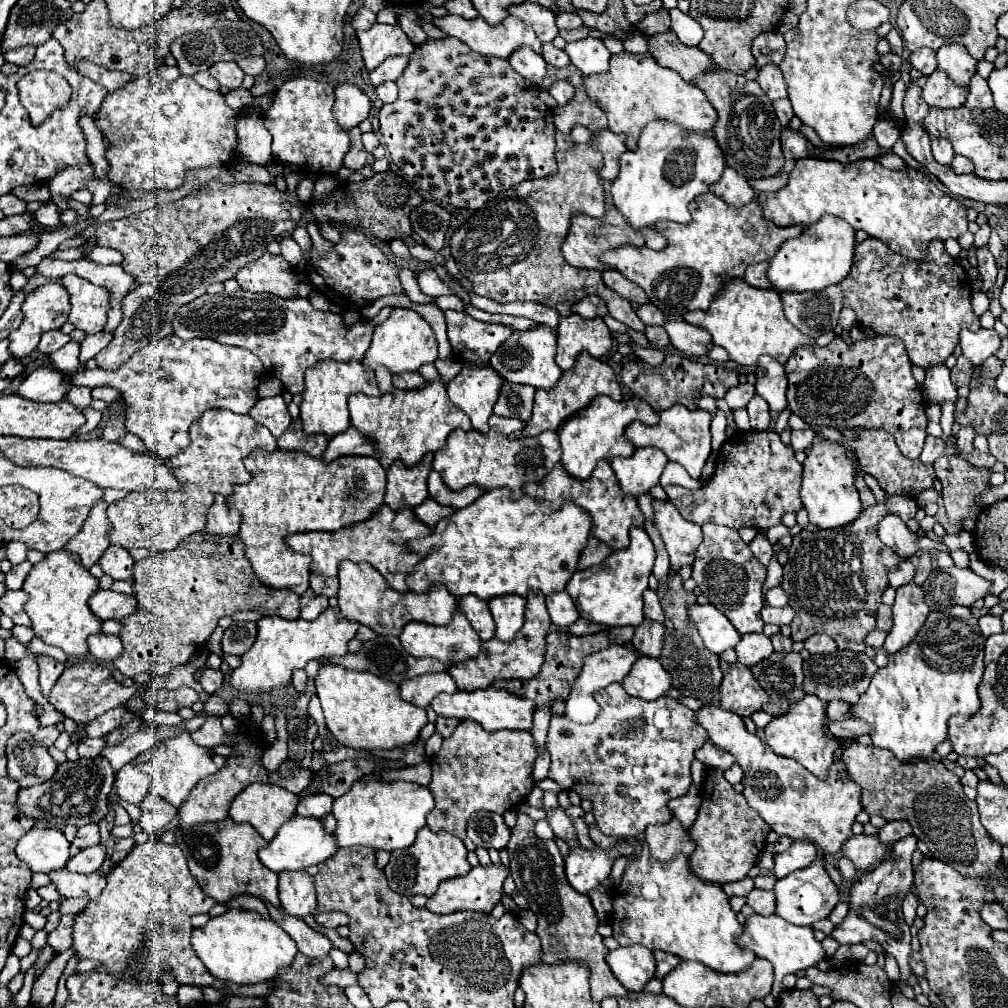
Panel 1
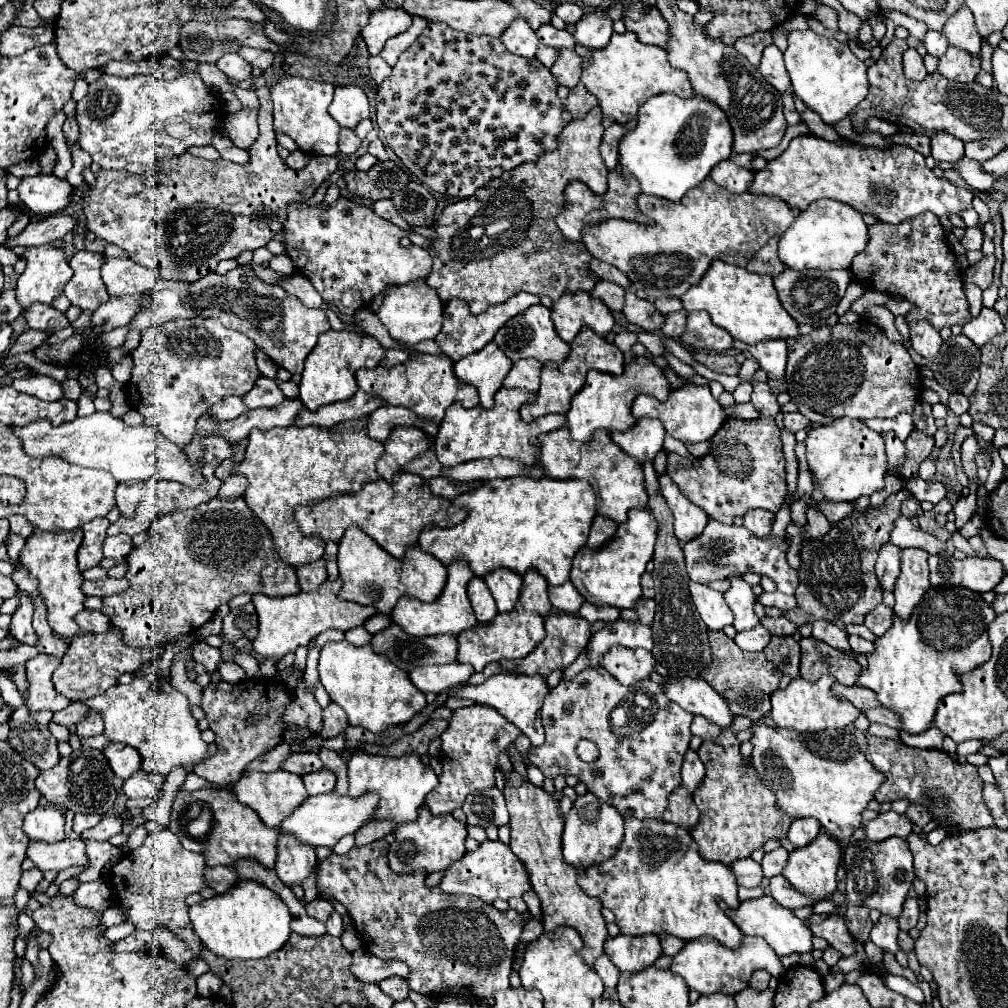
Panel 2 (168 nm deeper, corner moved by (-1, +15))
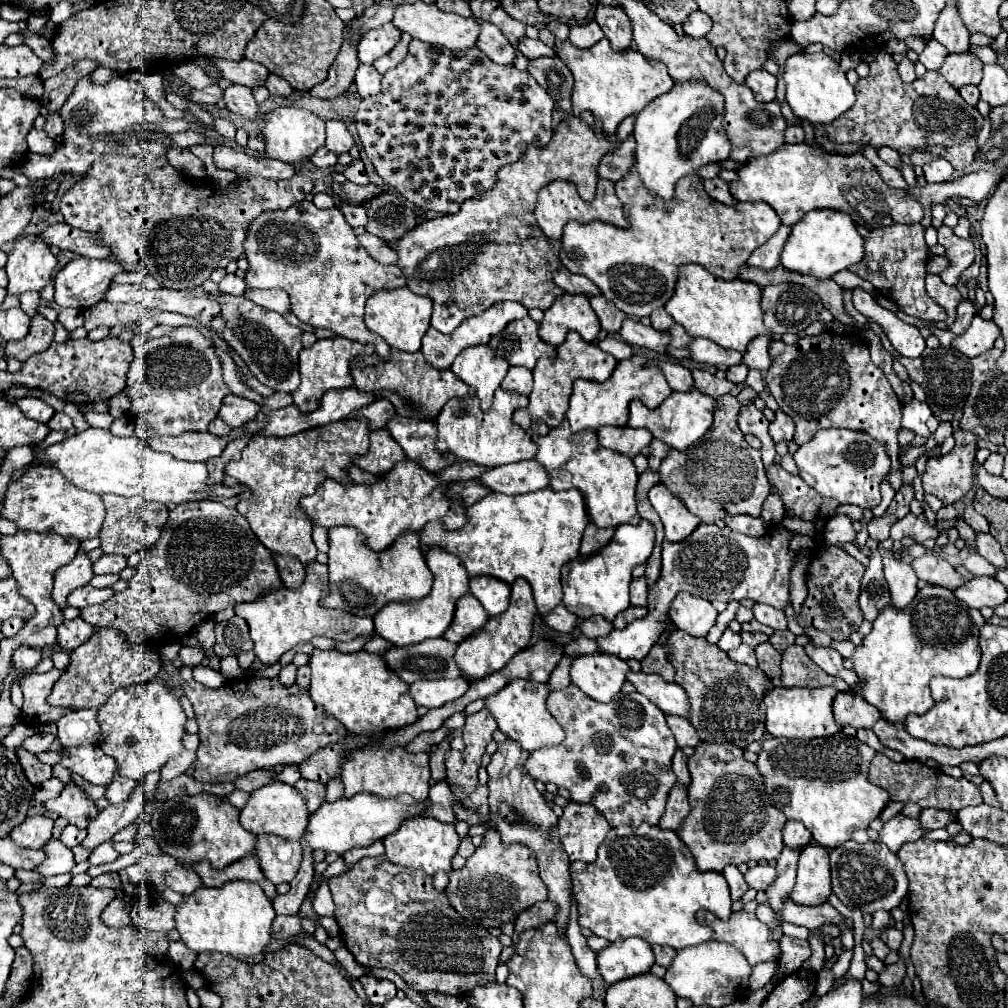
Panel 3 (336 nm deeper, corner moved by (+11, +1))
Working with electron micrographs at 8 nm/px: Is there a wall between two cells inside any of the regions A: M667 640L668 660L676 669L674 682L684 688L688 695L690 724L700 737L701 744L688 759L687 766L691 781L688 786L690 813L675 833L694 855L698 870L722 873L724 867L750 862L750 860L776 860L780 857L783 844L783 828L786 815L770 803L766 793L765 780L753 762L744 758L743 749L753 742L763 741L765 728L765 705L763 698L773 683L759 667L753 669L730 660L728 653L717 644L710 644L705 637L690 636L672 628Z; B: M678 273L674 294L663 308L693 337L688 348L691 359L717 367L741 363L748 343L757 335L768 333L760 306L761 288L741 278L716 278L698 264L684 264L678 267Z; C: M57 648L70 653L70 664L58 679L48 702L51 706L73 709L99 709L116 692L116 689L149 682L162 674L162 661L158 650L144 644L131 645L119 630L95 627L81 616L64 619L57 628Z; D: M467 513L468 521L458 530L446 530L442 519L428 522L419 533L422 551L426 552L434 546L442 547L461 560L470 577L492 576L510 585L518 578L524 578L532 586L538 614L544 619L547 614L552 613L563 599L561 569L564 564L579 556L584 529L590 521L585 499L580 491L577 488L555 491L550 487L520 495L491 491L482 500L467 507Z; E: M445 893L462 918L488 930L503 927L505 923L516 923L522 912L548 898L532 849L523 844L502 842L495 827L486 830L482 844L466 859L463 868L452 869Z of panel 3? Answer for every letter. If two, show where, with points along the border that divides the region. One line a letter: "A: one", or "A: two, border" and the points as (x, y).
A: two, border (701, 742), (733, 743), (743, 748)
B: two, border (693, 339), (704, 337), (722, 347), (735, 349), (742, 353)
C: two, border (95, 627), (86, 641), (70, 653)
D: one
E: one

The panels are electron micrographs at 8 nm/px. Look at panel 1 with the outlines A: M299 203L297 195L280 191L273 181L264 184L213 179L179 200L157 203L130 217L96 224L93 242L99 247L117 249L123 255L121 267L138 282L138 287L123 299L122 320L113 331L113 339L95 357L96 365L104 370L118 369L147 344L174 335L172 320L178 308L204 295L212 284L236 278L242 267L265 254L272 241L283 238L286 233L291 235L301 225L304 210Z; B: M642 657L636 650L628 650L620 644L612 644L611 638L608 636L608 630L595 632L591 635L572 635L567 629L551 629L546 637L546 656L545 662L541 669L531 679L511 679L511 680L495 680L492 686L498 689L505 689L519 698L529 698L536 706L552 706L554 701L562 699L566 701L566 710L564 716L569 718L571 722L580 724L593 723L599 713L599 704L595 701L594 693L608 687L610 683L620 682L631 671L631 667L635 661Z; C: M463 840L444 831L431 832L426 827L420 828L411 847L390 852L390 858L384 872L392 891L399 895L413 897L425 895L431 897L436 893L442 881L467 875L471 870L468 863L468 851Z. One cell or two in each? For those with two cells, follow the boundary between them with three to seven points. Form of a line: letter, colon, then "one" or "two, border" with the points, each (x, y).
A: one
B: two, border (612, 644), (588, 654), (583, 659), (581, 670), (566, 700)
C: one

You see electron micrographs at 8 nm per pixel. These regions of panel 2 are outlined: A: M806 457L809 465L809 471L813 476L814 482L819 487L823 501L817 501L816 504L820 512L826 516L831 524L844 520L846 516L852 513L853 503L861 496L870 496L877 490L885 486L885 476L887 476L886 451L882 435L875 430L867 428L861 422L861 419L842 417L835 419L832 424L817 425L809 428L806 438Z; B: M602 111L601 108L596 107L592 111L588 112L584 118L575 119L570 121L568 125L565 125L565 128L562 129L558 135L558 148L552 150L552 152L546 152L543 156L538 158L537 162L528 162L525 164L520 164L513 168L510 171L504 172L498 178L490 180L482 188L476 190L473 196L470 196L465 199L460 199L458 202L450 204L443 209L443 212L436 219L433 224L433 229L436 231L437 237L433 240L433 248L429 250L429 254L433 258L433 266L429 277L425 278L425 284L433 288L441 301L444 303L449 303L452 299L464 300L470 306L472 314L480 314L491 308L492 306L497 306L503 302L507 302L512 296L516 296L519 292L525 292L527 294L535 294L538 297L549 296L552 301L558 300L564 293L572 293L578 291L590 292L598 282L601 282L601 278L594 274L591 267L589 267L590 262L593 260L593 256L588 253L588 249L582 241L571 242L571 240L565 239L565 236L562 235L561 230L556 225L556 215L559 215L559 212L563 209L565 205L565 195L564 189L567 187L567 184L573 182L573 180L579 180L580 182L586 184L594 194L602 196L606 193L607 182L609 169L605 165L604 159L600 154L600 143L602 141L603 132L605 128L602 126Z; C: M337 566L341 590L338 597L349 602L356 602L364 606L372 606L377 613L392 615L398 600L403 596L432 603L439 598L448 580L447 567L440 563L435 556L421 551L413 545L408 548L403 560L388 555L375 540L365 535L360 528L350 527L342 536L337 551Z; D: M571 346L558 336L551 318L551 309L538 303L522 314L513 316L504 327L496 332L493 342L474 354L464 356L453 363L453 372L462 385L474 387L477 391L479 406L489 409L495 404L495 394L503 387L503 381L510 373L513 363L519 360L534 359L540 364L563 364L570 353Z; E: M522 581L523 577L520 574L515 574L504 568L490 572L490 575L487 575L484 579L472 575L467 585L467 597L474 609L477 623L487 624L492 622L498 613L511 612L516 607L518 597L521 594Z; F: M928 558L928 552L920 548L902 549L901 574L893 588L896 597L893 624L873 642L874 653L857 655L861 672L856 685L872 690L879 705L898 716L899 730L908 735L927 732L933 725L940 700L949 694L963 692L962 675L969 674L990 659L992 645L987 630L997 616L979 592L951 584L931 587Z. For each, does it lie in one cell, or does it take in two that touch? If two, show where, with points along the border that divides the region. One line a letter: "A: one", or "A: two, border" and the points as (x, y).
A: two, border (823, 500), (830, 502), (850, 501), (852, 503)
B: one
C: one
D: two, border (493, 342), (501, 352), (512, 363)
E: two, border (482, 579), (485, 581), (496, 603), (498, 612)
F: two, border (931, 587), (919, 599), (907, 620), (894, 615)

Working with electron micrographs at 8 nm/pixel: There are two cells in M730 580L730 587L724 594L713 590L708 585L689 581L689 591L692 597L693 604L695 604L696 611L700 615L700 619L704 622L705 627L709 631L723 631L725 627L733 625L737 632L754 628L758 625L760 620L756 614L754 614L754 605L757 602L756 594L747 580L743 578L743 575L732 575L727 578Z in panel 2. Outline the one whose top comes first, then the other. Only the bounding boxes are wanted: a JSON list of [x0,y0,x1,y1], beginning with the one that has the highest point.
[[723,575,760,632],[689,581,734,631]]

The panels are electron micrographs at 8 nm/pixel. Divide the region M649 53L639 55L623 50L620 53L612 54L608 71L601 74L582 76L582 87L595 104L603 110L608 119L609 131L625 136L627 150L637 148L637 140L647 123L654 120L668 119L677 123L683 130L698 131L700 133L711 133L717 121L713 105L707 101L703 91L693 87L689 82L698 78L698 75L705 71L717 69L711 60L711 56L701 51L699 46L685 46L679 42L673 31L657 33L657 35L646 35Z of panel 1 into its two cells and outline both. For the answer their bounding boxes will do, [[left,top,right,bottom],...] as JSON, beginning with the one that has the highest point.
[[646,31,717,83],[582,50,717,150]]

